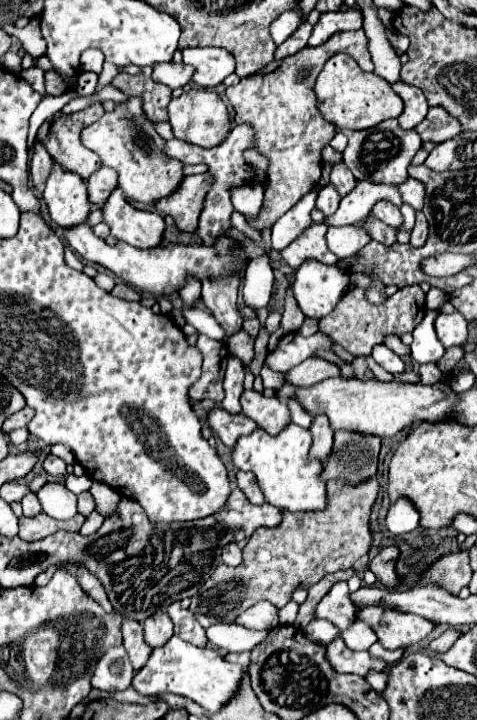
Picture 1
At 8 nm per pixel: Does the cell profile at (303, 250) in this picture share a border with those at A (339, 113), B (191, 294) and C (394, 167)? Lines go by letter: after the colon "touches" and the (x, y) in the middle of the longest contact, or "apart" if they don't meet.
A: apart
B: apart
C: apart

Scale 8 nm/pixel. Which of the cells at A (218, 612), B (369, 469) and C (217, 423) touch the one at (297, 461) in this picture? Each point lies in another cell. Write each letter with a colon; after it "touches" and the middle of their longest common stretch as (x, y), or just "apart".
A: touches (312, 510)
B: touches (322, 473)
C: touches (242, 436)

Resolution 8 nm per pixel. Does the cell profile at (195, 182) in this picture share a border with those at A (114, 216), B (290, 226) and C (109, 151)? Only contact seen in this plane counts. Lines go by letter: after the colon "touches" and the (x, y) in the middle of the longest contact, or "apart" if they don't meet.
A: touches (157, 212)
B: apart
C: touches (171, 195)

